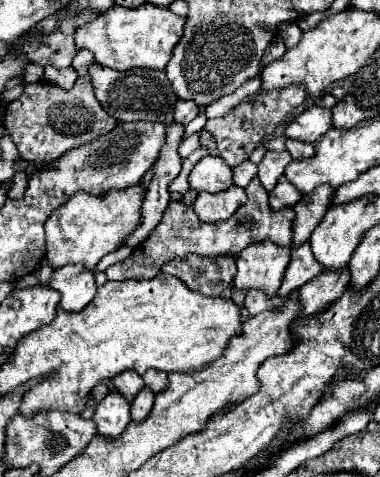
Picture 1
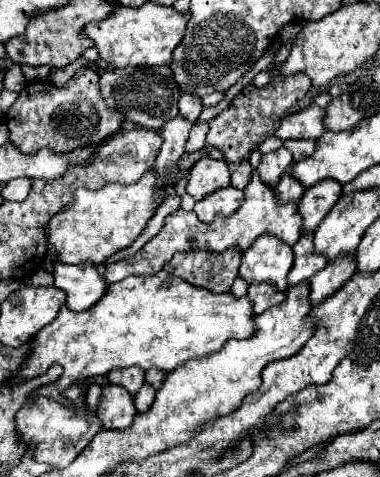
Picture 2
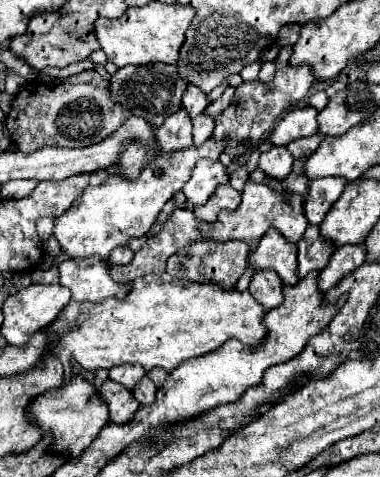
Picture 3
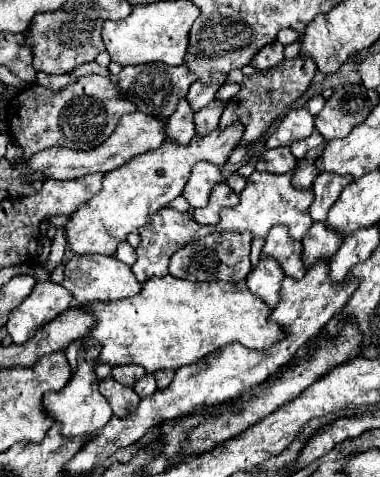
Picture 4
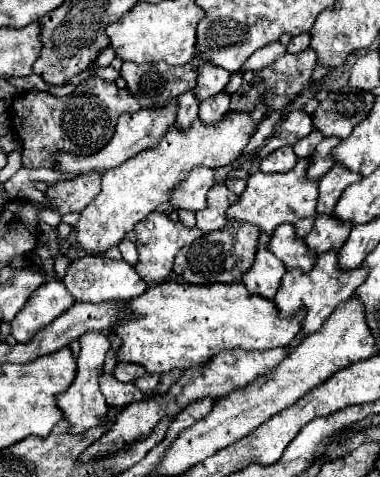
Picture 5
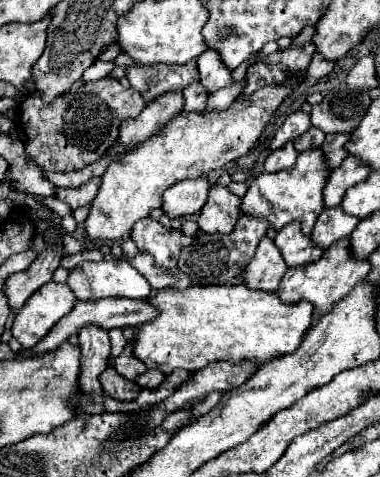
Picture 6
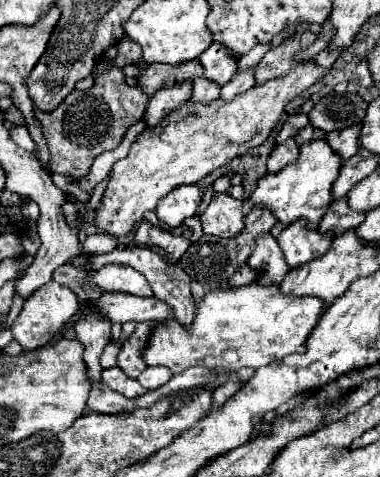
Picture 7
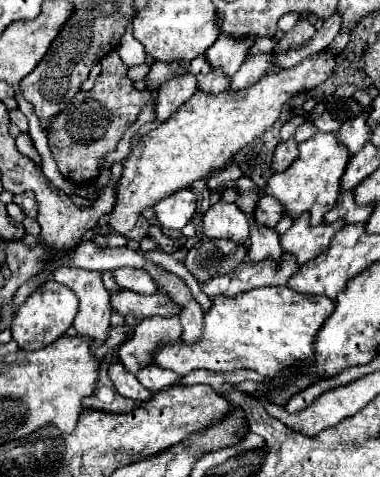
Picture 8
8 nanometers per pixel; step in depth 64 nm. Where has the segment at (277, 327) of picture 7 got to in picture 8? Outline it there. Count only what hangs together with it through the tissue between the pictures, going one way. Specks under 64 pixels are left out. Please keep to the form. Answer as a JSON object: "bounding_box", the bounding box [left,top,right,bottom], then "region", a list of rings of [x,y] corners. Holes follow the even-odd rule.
{"bounding_box":[154,286,336,380],"region":[[[286,286],[254,288],[236,298],[216,296],[212,300],[212,310],[204,314],[202,340],[194,344],[178,340],[162,346],[154,354],[154,362],[180,376],[200,368],[212,372],[254,370],[266,380],[282,374],[296,374],[304,362],[314,362],[314,338],[334,308],[336,302],[326,296],[298,294]]]}

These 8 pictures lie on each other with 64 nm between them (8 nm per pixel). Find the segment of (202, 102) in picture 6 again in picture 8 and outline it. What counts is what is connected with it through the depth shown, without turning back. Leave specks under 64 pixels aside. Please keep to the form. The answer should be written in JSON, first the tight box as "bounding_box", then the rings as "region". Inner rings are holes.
{"bounding_box":[196,70,230,94],"region":[[[212,70],[204,76],[200,74],[196,78],[198,78],[198,90],[210,92],[210,94],[218,94],[224,88],[228,88],[228,80],[230,80],[230,76],[224,76],[224,72],[216,72],[216,70]]]}

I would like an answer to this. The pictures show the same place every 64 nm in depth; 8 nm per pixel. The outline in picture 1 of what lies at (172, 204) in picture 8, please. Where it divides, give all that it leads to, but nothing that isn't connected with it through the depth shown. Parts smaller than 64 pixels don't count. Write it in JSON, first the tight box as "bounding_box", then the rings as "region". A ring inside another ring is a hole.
{"bounding_box":[188,156,232,192],"region":[[[204,156],[188,176],[196,192],[224,192],[232,186],[232,168],[220,156]]]}

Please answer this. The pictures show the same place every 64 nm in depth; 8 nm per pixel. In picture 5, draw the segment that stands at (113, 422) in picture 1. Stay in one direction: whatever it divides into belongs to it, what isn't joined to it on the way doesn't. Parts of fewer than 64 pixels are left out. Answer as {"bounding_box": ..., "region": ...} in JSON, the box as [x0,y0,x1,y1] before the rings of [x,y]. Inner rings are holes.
{"bounding_box":[100,374,142,408],"region":[[[112,374],[100,376],[100,390],[106,396],[108,406],[116,406],[116,408],[142,400],[142,392],[140,388],[136,388],[136,384],[124,384],[116,380]]]}

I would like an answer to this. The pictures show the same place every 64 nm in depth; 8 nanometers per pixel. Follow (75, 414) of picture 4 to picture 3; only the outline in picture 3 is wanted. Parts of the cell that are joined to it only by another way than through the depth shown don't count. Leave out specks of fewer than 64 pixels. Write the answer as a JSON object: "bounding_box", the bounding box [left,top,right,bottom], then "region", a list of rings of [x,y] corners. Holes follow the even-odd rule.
{"bounding_box":[28,376,108,458],"region":[[[72,376],[72,382],[62,388],[40,394],[30,404],[28,416],[42,428],[42,432],[54,434],[54,450],[70,452],[70,456],[76,458],[108,422],[108,404],[104,404],[100,392],[84,376]]]}

